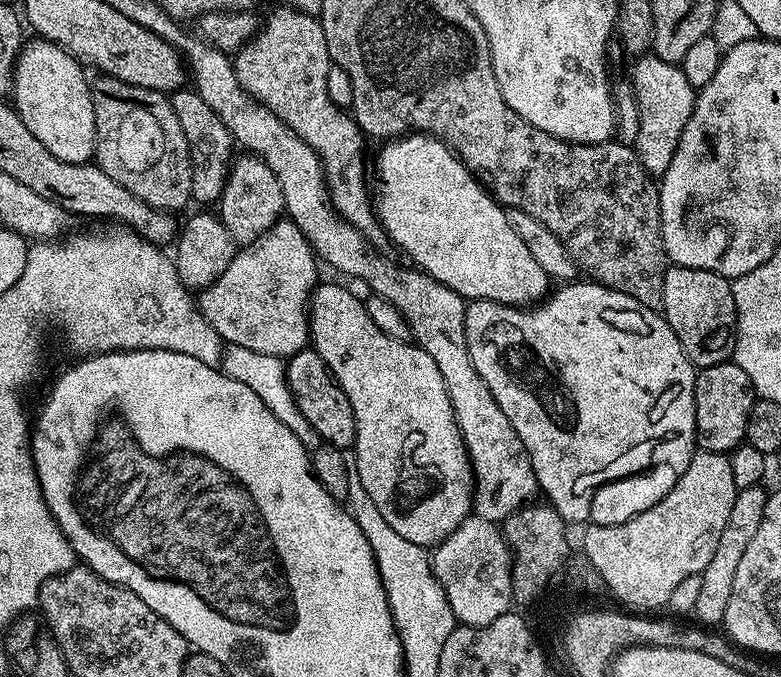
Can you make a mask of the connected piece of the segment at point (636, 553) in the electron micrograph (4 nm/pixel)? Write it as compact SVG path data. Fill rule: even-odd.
M693 451L690 462L676 477L674 490L662 502L618 526L589 523L583 529L582 553L601 575L605 589L624 603L621 605L636 610L663 609L674 586L682 578L699 576L710 562L737 491L725 453Z

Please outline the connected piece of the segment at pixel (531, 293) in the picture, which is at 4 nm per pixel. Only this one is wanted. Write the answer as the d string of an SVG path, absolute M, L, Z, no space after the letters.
M405 134L392 138L376 160L374 211L385 237L389 236L419 271L450 286L465 301L492 300L496 304L532 306L549 295L550 277L526 250L510 226L503 204L481 184L447 143L431 134Z

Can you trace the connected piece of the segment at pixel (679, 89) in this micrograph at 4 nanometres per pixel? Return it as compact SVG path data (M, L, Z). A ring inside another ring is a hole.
M655 54L635 57L630 73L632 89L638 102L638 138L634 145L636 156L642 166L654 178L663 177L664 171L674 158L674 150L678 150L678 142L682 138L682 130L686 130L686 122L690 122L690 114L696 105L697 89L692 88L686 80L686 74L680 66L666 62Z

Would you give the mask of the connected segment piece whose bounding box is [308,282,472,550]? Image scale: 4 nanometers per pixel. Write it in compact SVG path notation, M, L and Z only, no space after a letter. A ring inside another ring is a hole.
M317 283L312 289L310 303L308 306L308 334L311 347L326 362L326 366L335 376L338 386L350 398L350 406L354 410L354 426L356 427L356 442L354 453L356 452L356 464L354 471L358 478L362 478L362 486L366 486L366 494L374 498L374 506L378 506L378 511L382 513L382 518L402 534L402 538L420 544L425 550L431 549L437 544L441 544L457 526L460 525L472 512L472 463L468 460L468 451L462 442L462 434L458 430L458 422L454 418L454 410L450 406L450 398L446 394L446 382L442 382L442 374L438 371L438 366L434 366L434 358L426 354L420 345L415 342L390 338L370 322L370 314L364 309L364 300L356 297L348 288L343 288L340 284Z

